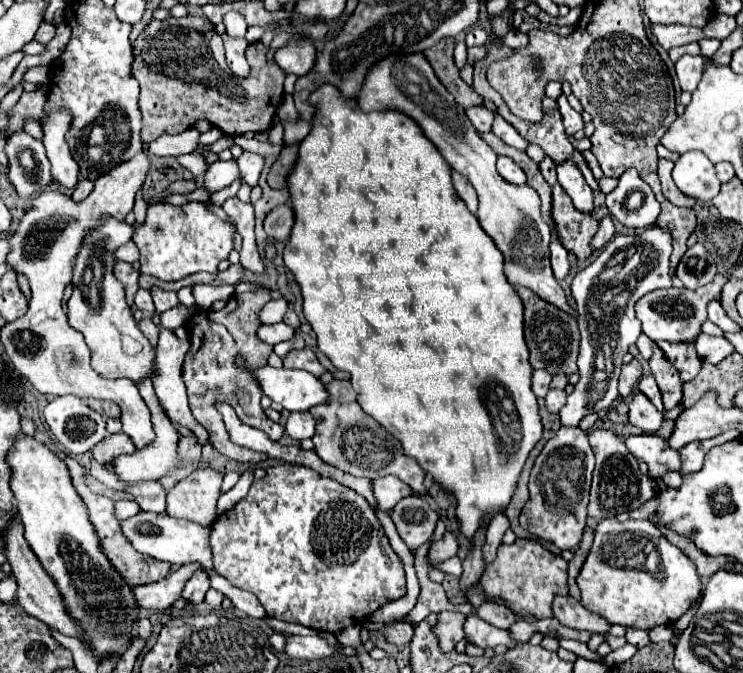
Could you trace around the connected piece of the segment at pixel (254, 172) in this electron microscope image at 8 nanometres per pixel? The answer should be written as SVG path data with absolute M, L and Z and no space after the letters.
M242 152L242 156L236 160L238 168L240 168L240 178L242 182L246 182L248 186L256 186L258 184L258 176L262 170L262 156L252 154L252 152Z

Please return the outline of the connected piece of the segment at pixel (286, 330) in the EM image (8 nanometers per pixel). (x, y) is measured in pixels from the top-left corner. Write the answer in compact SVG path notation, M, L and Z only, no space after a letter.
M278 322L278 324L270 324L270 326L262 324L262 326L258 328L258 338L260 338L262 342L272 344L272 346L278 344L278 342L286 342L286 340L290 340L294 334L296 334L296 330L294 330L292 326L288 326L288 324L282 324L282 322Z

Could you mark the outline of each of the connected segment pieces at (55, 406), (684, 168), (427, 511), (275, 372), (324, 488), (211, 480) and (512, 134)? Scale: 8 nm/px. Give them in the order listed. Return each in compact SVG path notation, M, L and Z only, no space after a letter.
M72 394L54 398L44 408L44 420L54 438L72 454L92 450L108 434L104 418Z
M700 152L682 154L676 160L672 178L686 196L698 200L712 200L720 190L720 180L716 178L714 164Z
M412 494L396 504L392 520L400 538L408 544L410 550L416 550L432 540L438 514L432 510L424 496Z
M264 366L254 372L260 388L274 402L290 412L304 412L328 400L326 386L306 370L288 370Z
M298 464L266 468L266 476L252 482L246 498L216 518L210 546L214 570L232 586L256 594L268 616L318 632L336 634L348 626L362 624L384 604L406 596L404 564L392 550L370 504L336 480L324 478Z
M198 468L180 480L166 496L166 512L174 518L210 526L216 516L216 500L220 498L224 474L212 468Z
M500 116L494 118L492 132L494 132L500 140L504 140L508 146L514 146L514 148L518 148L518 150L526 150L526 148L528 148L528 142L514 130L512 124L508 124L508 122L506 122L504 118L500 118Z

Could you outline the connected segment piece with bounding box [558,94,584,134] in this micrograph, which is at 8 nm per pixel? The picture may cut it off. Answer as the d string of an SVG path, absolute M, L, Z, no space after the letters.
M562 94L558 98L558 106L560 106L560 114L564 118L564 128L566 128L566 134L576 134L578 130L584 128L584 120L582 120L582 114L578 114L566 100L566 96Z

